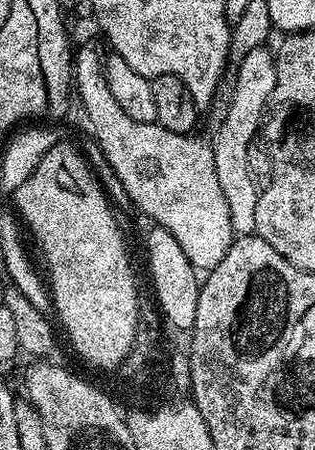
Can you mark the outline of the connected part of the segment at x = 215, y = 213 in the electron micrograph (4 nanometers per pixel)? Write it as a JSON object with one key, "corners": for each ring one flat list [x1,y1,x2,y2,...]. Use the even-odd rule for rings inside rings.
{"corners":[[85,65,76,70,75,93,81,96,89,129,130,203,143,216,150,217,154,226,171,231,171,235,179,239,179,247,183,247,194,269,208,271,223,263,223,255,227,255,235,234,231,227,231,211,227,211,227,198,223,195,223,187,219,187,219,175,215,175,212,144,198,135,167,131,156,123,148,125,131,119,131,115,115,103,115,95,111,95,111,87,107,87,105,74,98,66,96,69,93,65]]}

